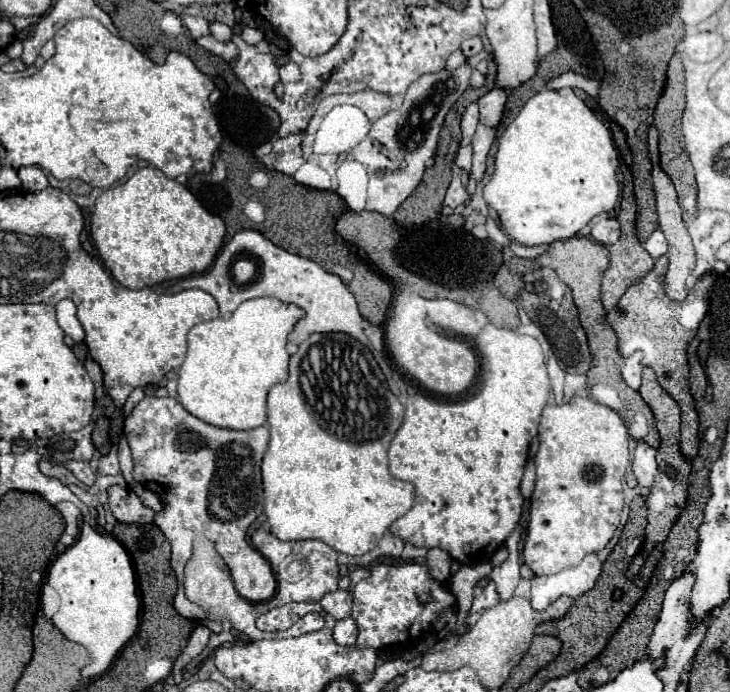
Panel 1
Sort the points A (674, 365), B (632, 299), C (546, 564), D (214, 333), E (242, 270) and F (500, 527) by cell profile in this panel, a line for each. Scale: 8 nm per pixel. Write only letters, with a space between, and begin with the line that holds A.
A B
C
D
E
F

